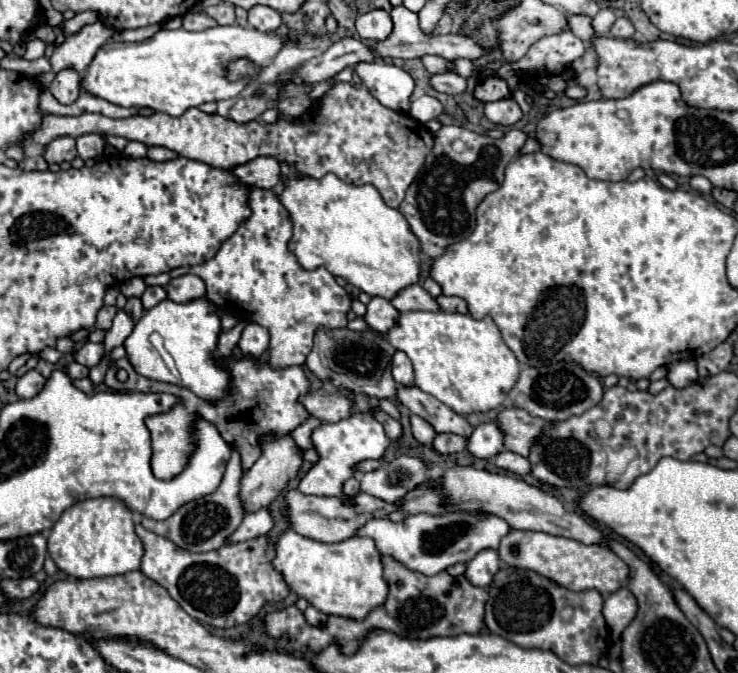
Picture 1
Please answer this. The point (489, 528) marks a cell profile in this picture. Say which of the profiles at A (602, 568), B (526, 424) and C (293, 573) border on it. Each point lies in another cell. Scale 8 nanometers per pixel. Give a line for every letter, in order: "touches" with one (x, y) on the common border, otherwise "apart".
A: touches (501, 539)
B: apart
C: touches (373, 542)

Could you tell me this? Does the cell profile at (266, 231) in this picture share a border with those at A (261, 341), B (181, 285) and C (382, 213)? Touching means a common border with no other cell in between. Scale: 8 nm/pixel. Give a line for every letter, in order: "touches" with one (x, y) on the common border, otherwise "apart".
A: touches (265, 330)
B: touches (194, 275)
C: touches (290, 240)

